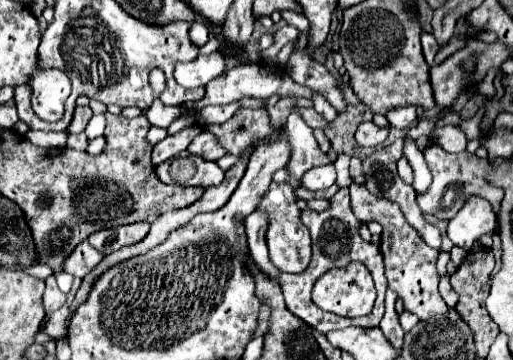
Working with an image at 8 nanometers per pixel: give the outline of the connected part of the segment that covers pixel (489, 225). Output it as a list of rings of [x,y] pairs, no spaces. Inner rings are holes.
[[[470,198],[462,210],[448,222],[448,238],[454,246],[470,250],[470,246],[484,234],[496,230],[496,214],[482,198]]]

